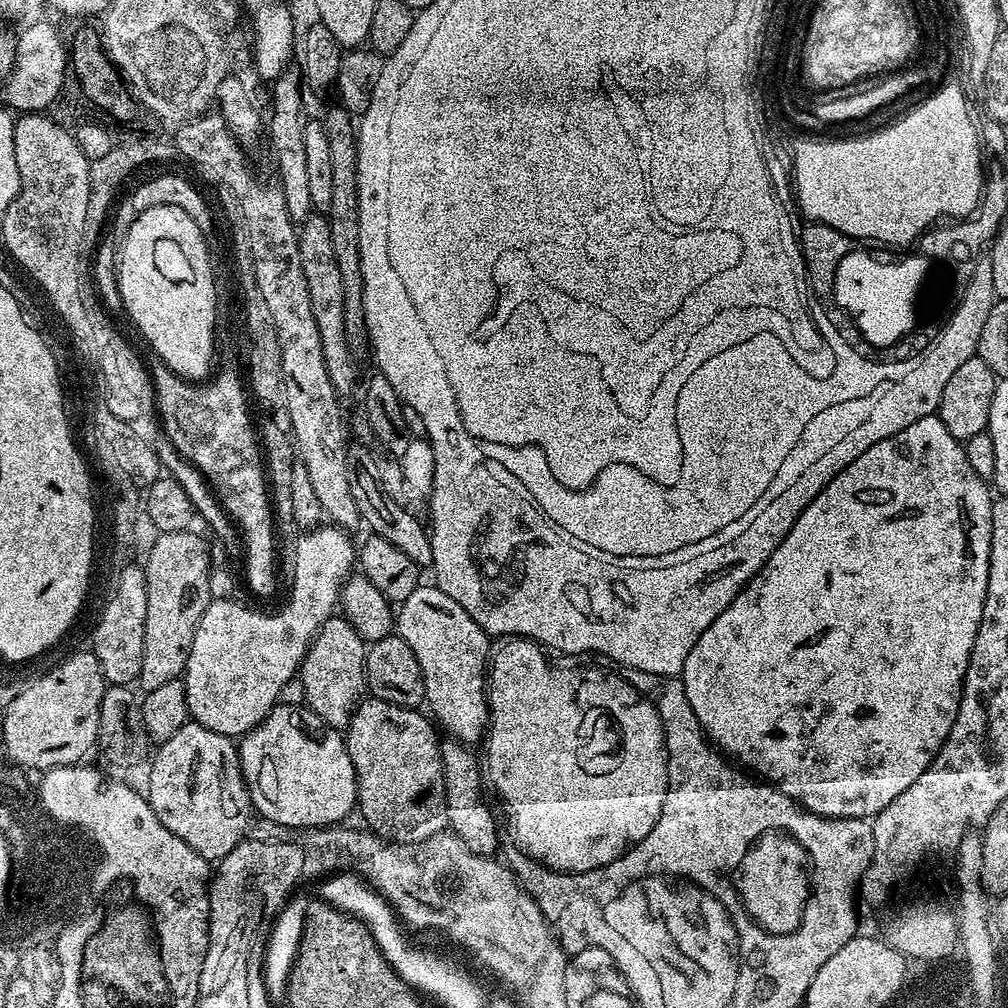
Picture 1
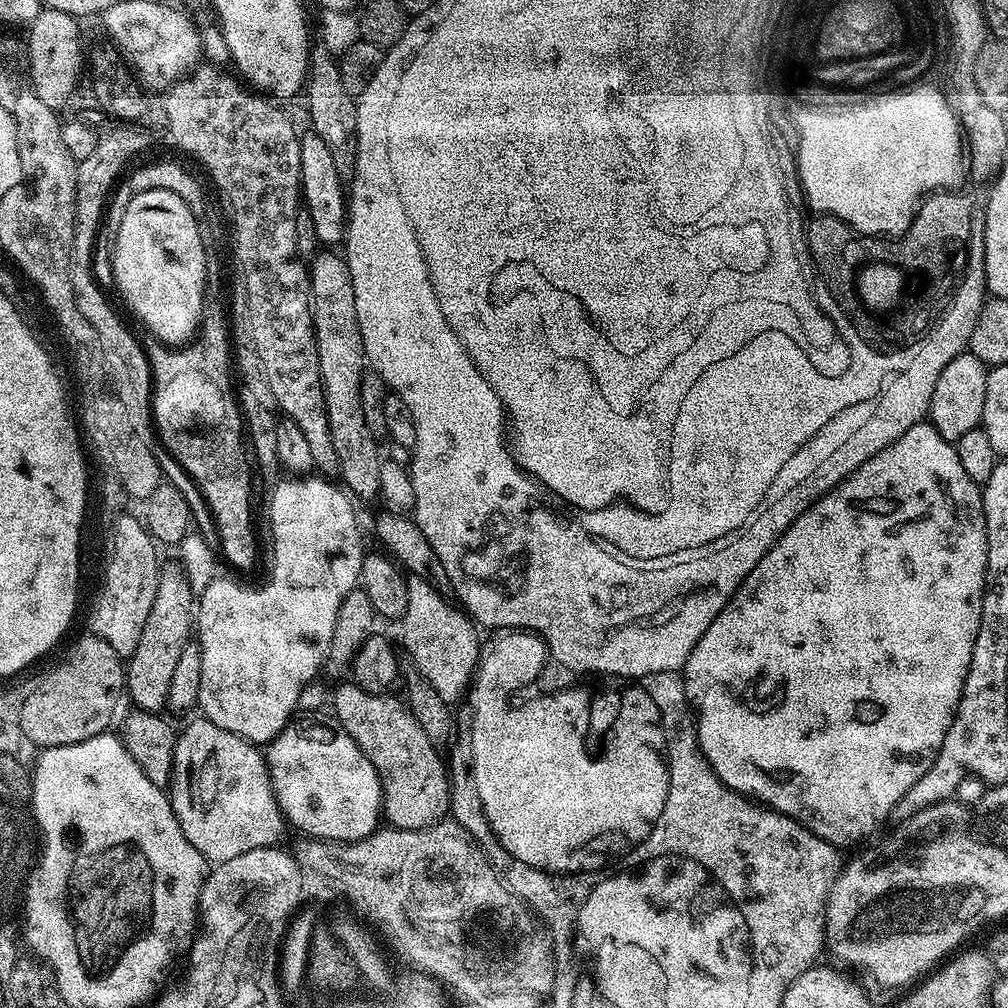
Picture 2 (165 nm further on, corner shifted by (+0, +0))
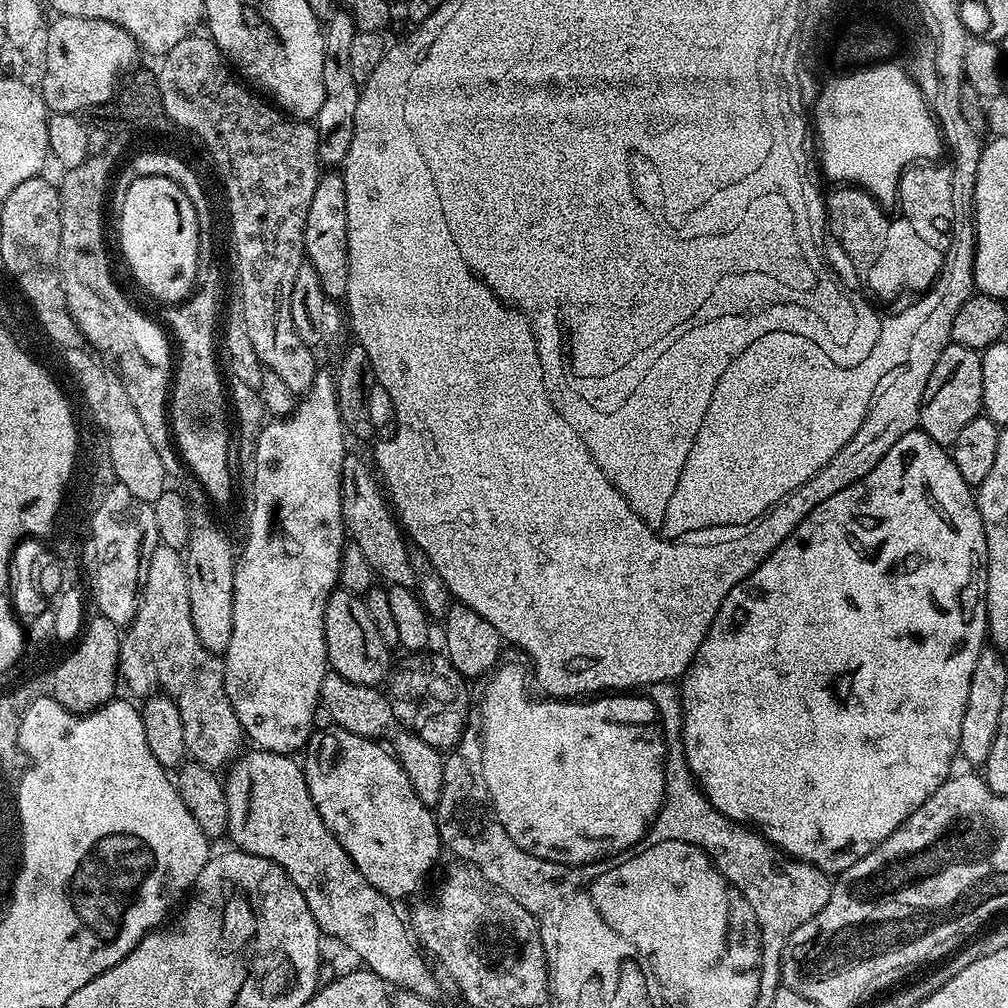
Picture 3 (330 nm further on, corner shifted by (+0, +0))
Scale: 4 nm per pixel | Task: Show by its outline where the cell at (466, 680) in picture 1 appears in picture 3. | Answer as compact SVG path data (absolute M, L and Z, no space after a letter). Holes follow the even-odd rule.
M352 454L345 455L342 462L340 497L345 533L350 537L351 543L362 549L366 562L370 562L373 573L379 579L381 576L382 579L388 580L389 585L401 584L415 589L414 570L410 566L408 557L409 541L401 529L395 511L390 507L389 497L382 491L381 481L373 465L369 461L368 464L362 457L352 456Z

